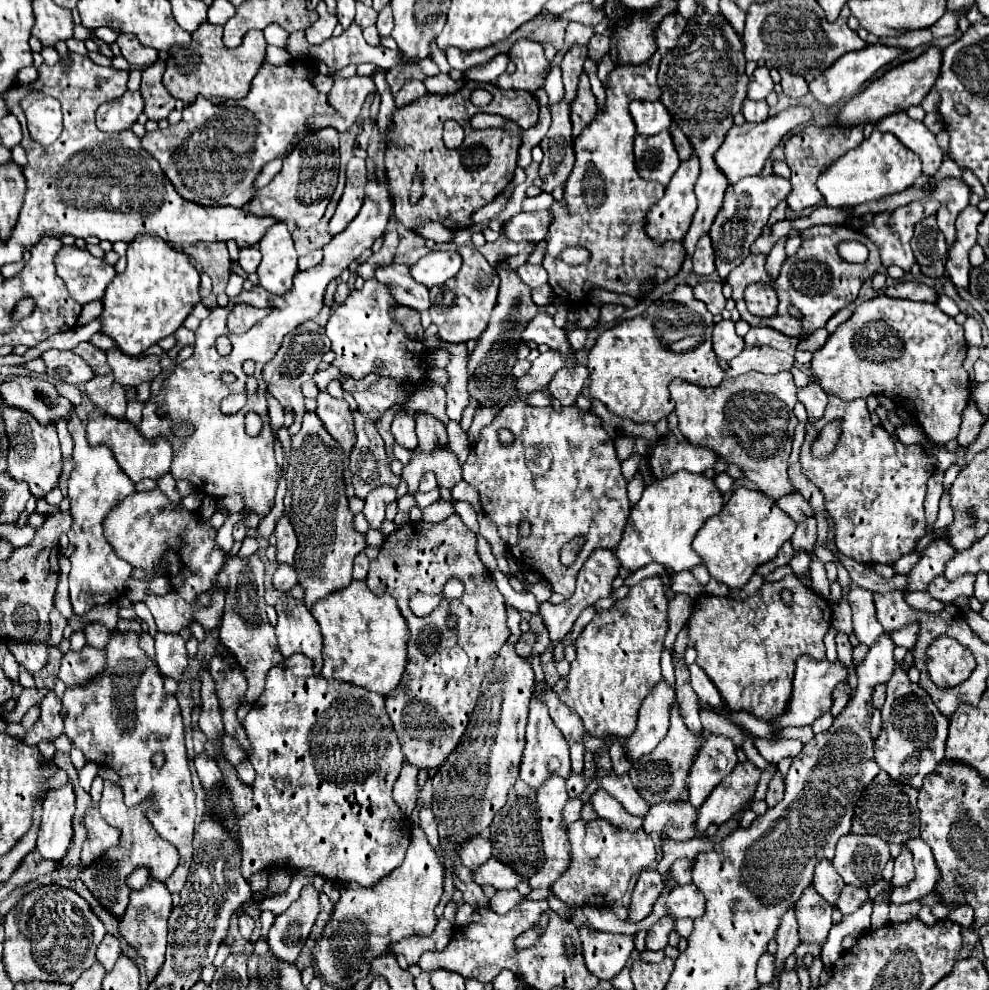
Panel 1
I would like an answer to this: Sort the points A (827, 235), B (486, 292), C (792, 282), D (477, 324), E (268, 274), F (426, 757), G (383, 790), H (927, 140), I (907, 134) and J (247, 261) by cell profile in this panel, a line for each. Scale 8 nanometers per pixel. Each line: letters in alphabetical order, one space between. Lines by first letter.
A C
B D
E
F
G
H I
J

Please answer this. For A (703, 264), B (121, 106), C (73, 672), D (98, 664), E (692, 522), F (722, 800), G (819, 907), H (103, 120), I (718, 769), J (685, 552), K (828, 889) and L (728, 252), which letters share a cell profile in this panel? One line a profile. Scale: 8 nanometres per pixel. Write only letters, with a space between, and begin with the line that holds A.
A
B H
C D
E J
F
G
I
K
L

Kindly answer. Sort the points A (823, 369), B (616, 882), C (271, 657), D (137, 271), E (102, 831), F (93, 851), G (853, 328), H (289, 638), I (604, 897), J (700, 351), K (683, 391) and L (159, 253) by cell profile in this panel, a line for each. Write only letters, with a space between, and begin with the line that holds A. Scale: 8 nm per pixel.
A G
B I
C
D L
E F
H
J
K

